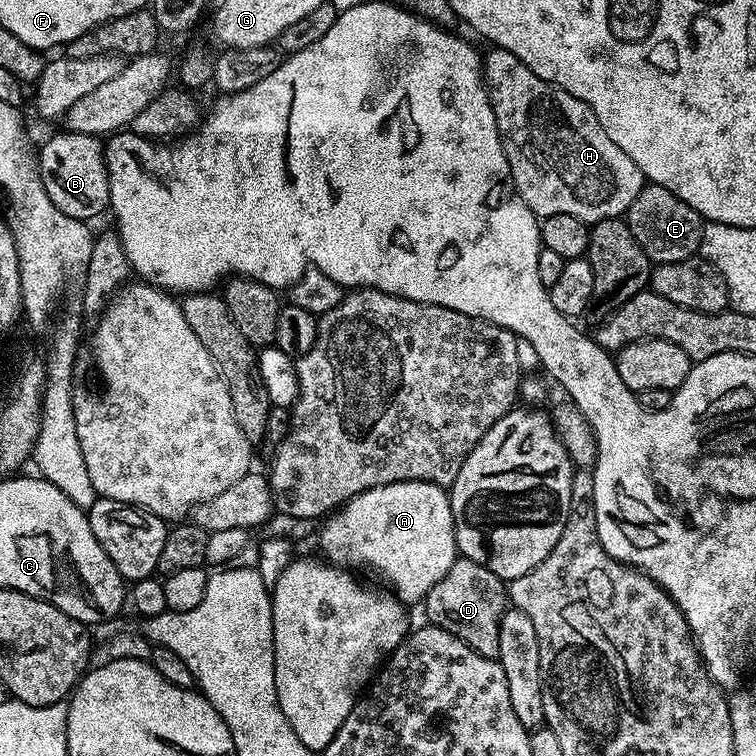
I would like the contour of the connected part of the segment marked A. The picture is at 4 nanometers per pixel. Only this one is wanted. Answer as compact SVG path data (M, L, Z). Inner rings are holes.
M425 480L383 484L350 498L319 525L319 536L327 563L345 570L373 568L405 606L419 605L458 559L449 493Z

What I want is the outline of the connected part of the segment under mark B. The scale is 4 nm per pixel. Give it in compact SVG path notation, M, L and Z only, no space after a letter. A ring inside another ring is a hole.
M62 130L39 149L40 177L50 200L72 218L88 222L106 212L109 207L108 166L104 158L105 145L96 136Z

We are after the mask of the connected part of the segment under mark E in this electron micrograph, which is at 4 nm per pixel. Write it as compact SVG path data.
M647 183L628 207L626 223L643 252L654 264L686 261L699 253L704 230L703 217L665 187Z

